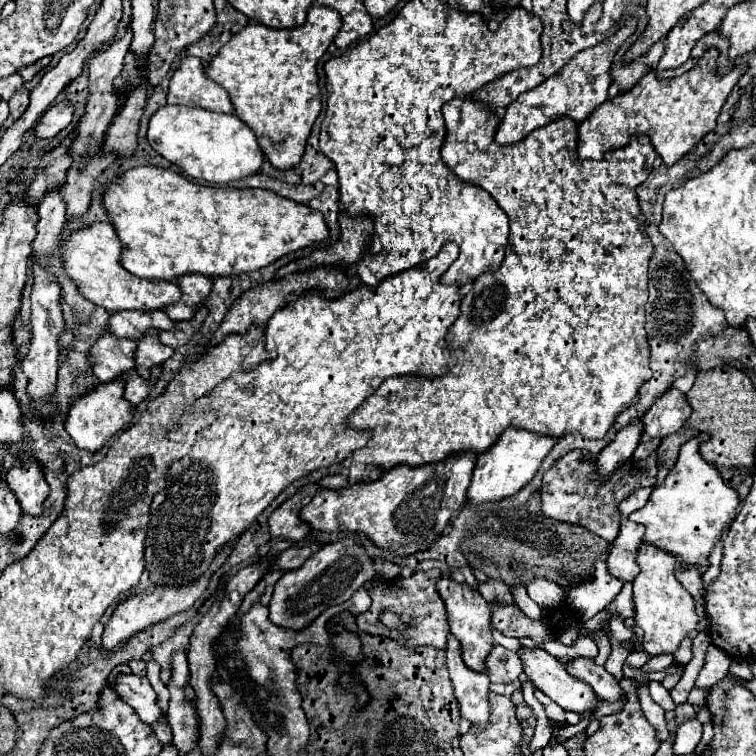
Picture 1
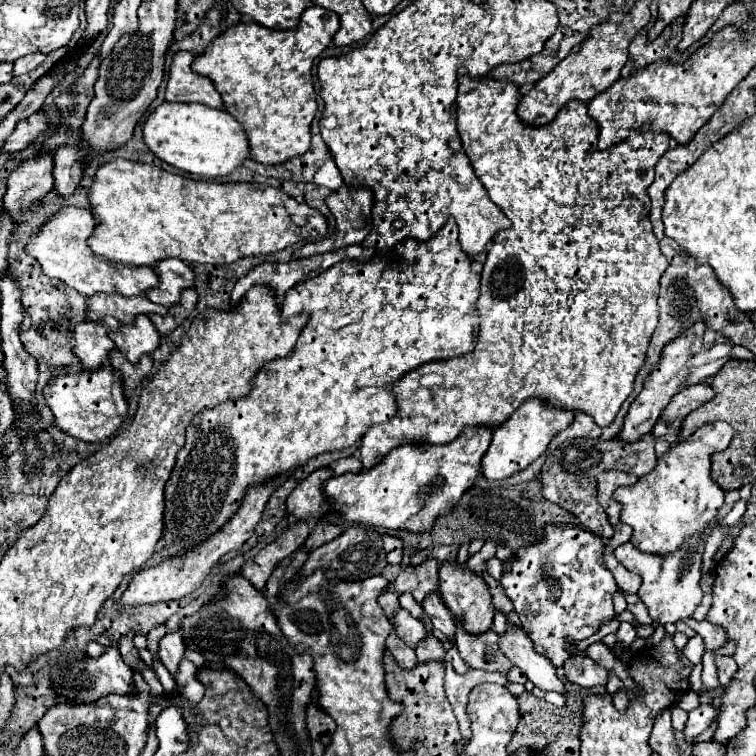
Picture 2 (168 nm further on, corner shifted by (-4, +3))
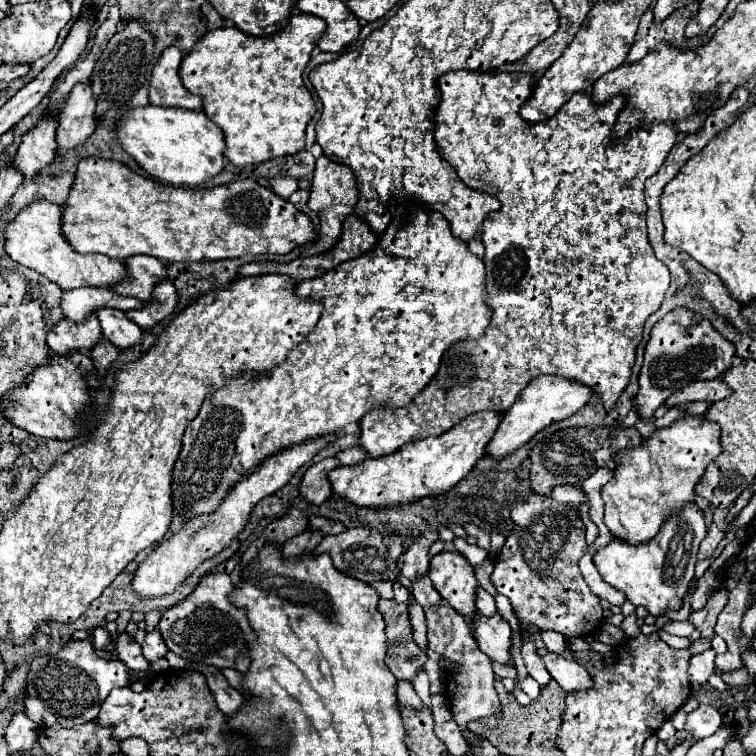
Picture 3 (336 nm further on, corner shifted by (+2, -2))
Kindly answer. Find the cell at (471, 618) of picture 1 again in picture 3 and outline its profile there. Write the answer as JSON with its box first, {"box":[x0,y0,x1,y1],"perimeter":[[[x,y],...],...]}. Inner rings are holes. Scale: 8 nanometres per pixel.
{"box":[431,552,477,618],"perimeter":[[[439,552],[431,558],[431,582],[441,598],[459,614],[473,618],[477,614],[477,580],[473,566],[459,552]]]}

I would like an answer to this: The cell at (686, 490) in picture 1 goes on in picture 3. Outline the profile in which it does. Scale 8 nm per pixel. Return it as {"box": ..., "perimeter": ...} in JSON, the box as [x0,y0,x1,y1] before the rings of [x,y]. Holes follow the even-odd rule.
{"box":[601,416,721,546],"perimeter":[[[685,416],[667,428],[655,430],[639,448],[619,452],[615,456],[615,478],[601,490],[607,528],[615,538],[633,546],[653,540],[669,516],[683,512],[685,502],[695,504],[695,484],[721,450],[719,424],[703,416]],[[679,458],[685,460],[683,468],[677,468],[681,464],[677,462]]]}

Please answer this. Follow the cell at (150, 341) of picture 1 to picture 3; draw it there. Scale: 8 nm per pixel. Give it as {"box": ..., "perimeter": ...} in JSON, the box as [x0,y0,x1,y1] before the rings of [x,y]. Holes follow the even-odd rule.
{"box":[97,308,143,350],"perimeter":[[[101,308],[97,312],[103,338],[109,340],[113,346],[125,350],[139,346],[143,340],[143,330],[129,318],[125,318],[125,312],[113,310],[113,308]]]}

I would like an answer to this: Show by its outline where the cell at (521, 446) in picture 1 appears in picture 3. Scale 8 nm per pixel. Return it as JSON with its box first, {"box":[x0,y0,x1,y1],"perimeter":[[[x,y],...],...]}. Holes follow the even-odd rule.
{"box":[487,376,591,460],"perimeter":[[[539,376],[519,394],[517,402],[503,414],[501,424],[493,436],[493,440],[487,444],[487,456],[493,460],[501,460],[513,452],[517,452],[521,446],[525,446],[537,432],[543,428],[561,422],[569,416],[573,416],[577,410],[581,410],[587,400],[591,398],[591,390],[583,386],[581,382],[571,382],[557,376]]]}

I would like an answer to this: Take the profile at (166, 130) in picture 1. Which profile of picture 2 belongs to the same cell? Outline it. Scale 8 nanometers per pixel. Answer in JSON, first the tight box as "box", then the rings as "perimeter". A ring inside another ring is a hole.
{"box":[143,103,249,179],"perimeter":[[[161,103],[149,113],[143,125],[143,141],[167,165],[209,179],[233,173],[249,157],[243,127],[225,109],[213,109],[201,103]]]}

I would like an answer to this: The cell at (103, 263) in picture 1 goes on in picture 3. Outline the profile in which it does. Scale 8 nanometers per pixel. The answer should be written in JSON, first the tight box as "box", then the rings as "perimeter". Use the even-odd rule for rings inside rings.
{"box":[5,202,129,290],"perimeter":[[[31,202],[5,230],[5,252],[19,264],[27,266],[27,268],[33,268],[35,272],[43,274],[45,278],[49,278],[51,282],[55,282],[61,290],[75,290],[75,288],[83,288],[83,286],[93,286],[93,288],[101,288],[101,286],[115,286],[123,280],[129,278],[129,272],[127,272],[127,266],[125,262],[119,262],[119,260],[113,260],[113,258],[107,258],[107,256],[99,256],[99,254],[85,254],[81,256],[79,252],[73,250],[73,246],[67,242],[67,238],[63,238],[61,234],[61,214],[63,214],[63,208],[57,206],[57,204],[51,204],[51,202]]]}

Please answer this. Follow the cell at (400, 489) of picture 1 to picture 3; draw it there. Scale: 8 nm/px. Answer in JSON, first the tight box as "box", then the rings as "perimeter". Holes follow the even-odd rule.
{"box":[329,412,501,508],"perimeter":[[[477,412],[437,438],[409,442],[393,454],[367,458],[357,466],[337,466],[329,472],[331,490],[361,508],[397,508],[419,498],[443,494],[465,478],[477,460],[485,456],[485,446],[493,438],[499,422],[501,418],[495,412]]]}

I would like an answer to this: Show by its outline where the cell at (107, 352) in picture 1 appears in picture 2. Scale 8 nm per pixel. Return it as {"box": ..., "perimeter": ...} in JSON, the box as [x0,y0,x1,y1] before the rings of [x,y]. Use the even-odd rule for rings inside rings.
{"box":[69,321,115,369],"perimeter":[[[83,321],[71,325],[69,331],[71,351],[87,369],[99,369],[105,363],[109,351],[115,349],[115,343],[109,339],[111,327],[105,321]]]}

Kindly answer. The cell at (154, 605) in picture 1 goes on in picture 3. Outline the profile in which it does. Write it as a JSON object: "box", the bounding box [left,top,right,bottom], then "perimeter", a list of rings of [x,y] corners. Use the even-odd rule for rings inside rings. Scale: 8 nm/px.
{"box":[131,436,335,598],"perimeter":[[[335,436],[303,442],[301,446],[293,446],[291,450],[281,450],[281,454],[267,458],[265,462],[255,466],[241,482],[237,482],[233,486],[233,490],[229,490],[229,494],[225,496],[225,500],[217,512],[193,518],[177,534],[173,534],[157,550],[153,550],[149,554],[149,558],[139,564],[139,568],[131,580],[131,590],[143,598],[161,598],[161,596],[173,594],[193,574],[193,570],[197,570],[197,566],[201,566],[205,560],[223,552],[239,536],[239,532],[247,526],[251,510],[257,506],[259,500],[263,500],[265,496],[271,496],[275,490],[283,488],[305,462],[309,462],[325,444],[329,444],[333,440],[335,440]]]}

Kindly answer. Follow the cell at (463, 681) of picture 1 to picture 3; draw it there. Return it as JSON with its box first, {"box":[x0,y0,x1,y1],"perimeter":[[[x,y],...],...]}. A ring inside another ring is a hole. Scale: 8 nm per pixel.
{"box":[413,576,441,608],"perimeter":[[[423,576],[419,580],[413,582],[413,596],[415,600],[425,608],[425,606],[439,606],[441,604],[441,596],[435,590],[435,586],[431,584],[429,576]]]}

